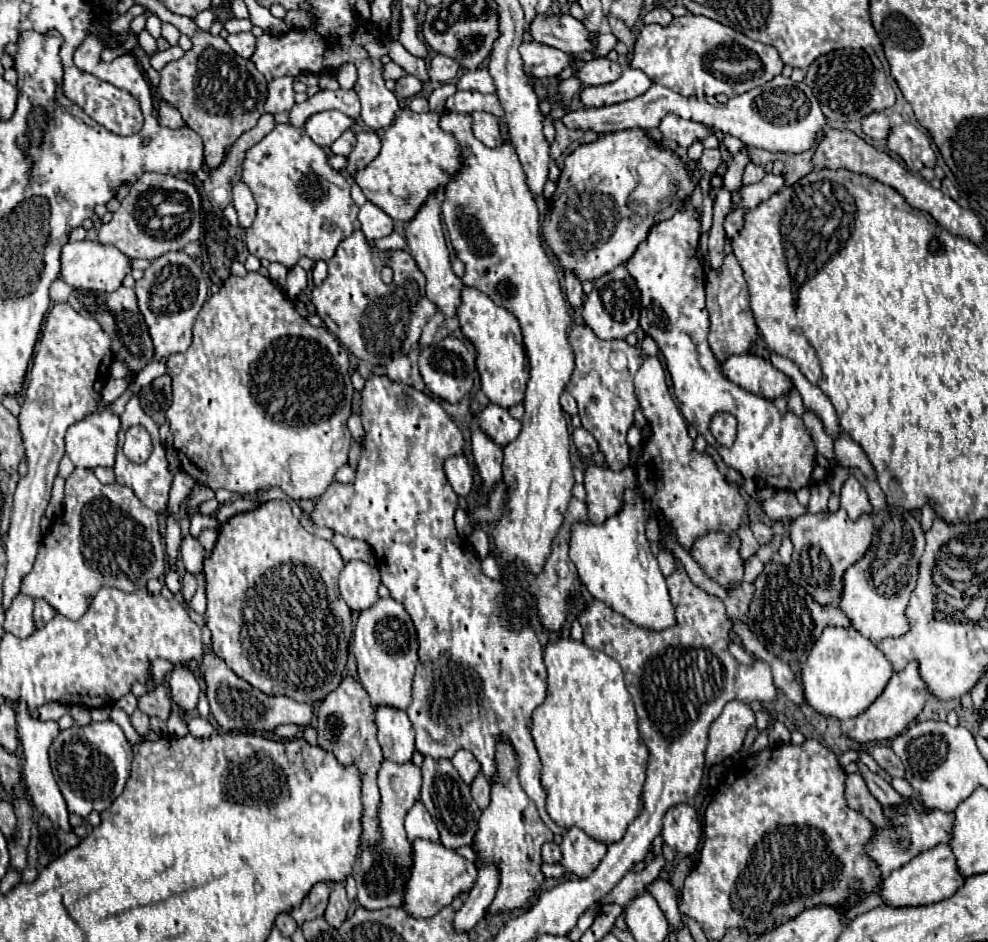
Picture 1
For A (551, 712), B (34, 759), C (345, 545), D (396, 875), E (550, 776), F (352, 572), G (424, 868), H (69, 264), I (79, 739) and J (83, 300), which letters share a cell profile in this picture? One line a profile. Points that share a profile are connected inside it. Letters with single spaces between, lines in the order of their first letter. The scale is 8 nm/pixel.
A E
B
C
D
F
G
H
I
J

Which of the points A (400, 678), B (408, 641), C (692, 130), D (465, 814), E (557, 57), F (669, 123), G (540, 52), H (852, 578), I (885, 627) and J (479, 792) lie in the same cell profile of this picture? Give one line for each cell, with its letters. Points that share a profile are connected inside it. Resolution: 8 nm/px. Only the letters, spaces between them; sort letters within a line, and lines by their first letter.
A B
C F
D
E G
H I
J

